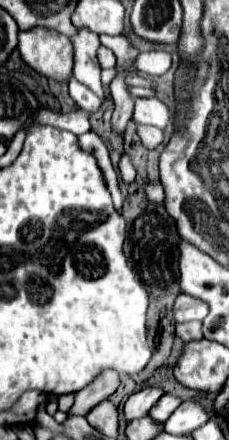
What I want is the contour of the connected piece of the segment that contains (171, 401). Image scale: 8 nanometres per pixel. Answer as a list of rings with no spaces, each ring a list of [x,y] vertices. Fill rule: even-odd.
[[[165,394],[153,408],[151,408],[151,412],[149,412],[149,416],[155,420],[155,422],[159,422],[159,424],[163,424],[167,418],[169,418],[169,414],[177,408],[181,404],[181,400],[177,398],[177,396],[171,396],[171,394]]]

